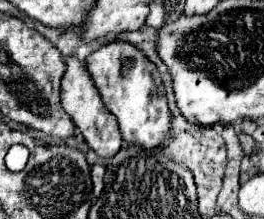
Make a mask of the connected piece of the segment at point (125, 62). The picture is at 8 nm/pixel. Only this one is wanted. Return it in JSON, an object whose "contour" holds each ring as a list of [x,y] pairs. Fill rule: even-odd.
{"contour":[[[122,40],[104,44],[86,58],[86,68],[104,106],[118,120],[120,134],[126,144],[138,144],[144,150],[156,150],[170,140],[172,112],[166,102],[160,72],[156,64],[150,62],[138,46],[132,46],[130,42]]]}

